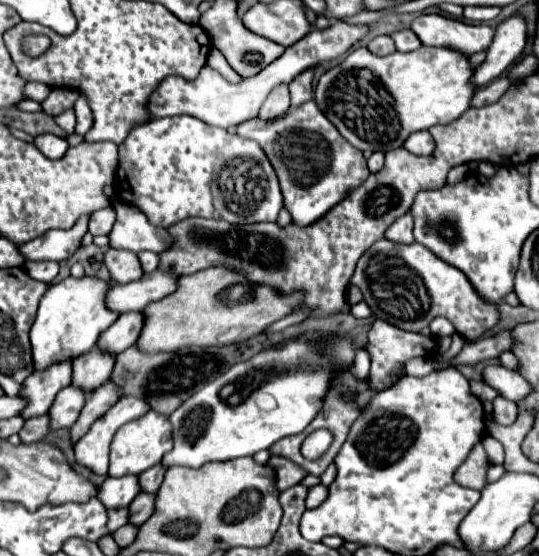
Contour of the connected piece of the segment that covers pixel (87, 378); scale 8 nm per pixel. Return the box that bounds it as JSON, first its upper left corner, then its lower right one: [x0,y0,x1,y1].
[72,347,116,393]

